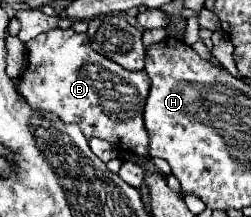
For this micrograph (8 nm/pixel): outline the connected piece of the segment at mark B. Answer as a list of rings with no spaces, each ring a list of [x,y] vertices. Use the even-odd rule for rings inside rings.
[[[56,28],[26,42],[26,68],[20,80],[20,94],[32,110],[52,112],[64,122],[78,124],[88,140],[100,138],[120,152],[148,156],[150,134],[144,126],[144,106],[150,78],[144,70],[128,72],[94,52],[86,34]]]

